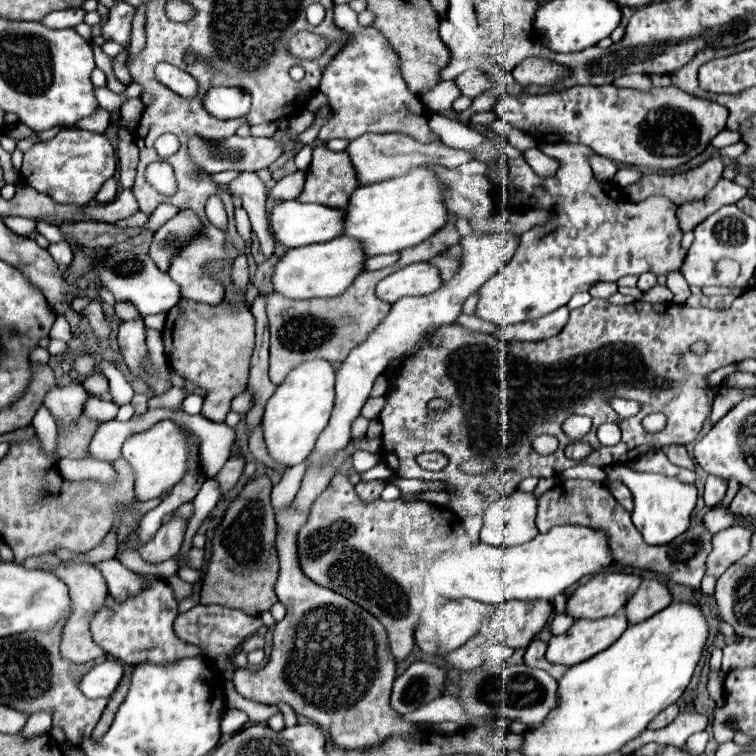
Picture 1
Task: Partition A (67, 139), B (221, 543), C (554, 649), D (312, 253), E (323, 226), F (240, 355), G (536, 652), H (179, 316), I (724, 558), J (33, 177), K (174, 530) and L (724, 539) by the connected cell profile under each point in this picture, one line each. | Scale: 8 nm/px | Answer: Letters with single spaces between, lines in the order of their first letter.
A J
B
C
D
E
F H
G
I L
K

